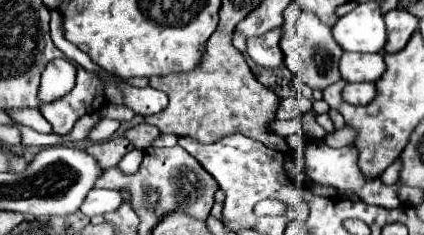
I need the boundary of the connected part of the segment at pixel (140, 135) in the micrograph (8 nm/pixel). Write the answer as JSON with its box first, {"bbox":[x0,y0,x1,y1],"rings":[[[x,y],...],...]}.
{"bbox":[123,122,159,148],"rings":[[[143,122],[143,124],[137,124],[137,126],[129,128],[129,130],[125,130],[123,136],[125,136],[135,148],[149,148],[151,140],[155,140],[155,138],[159,136],[159,130],[157,130],[155,126],[151,126],[151,124]]]}

